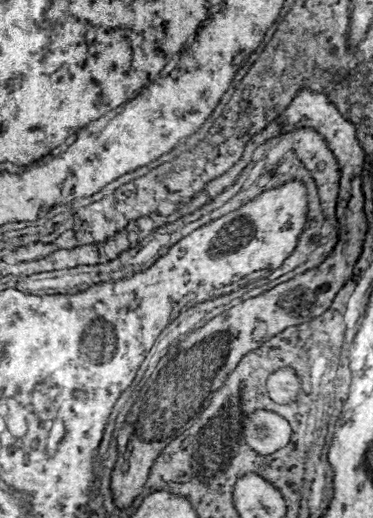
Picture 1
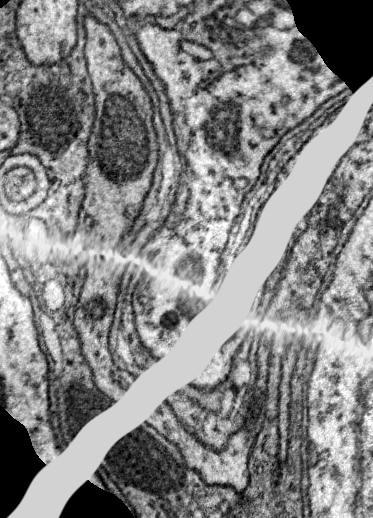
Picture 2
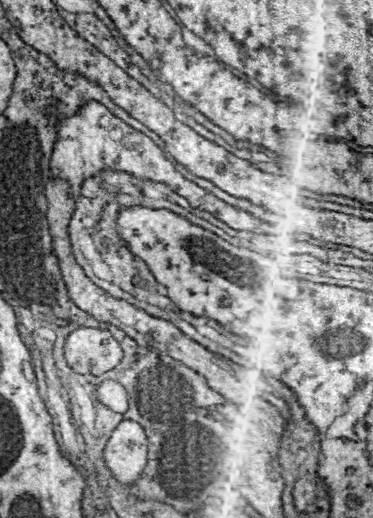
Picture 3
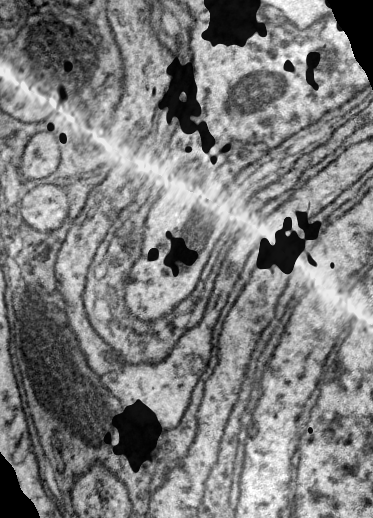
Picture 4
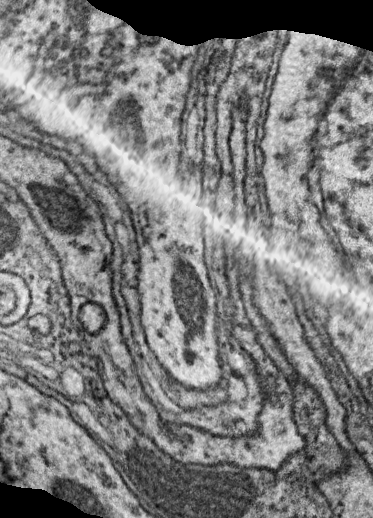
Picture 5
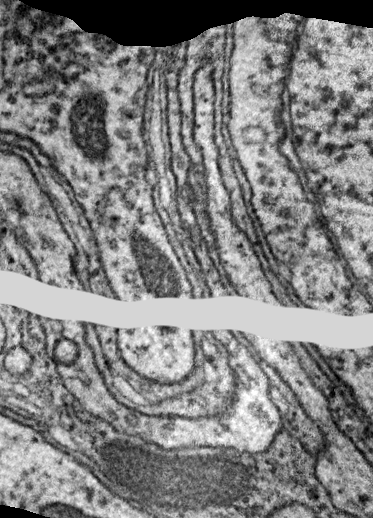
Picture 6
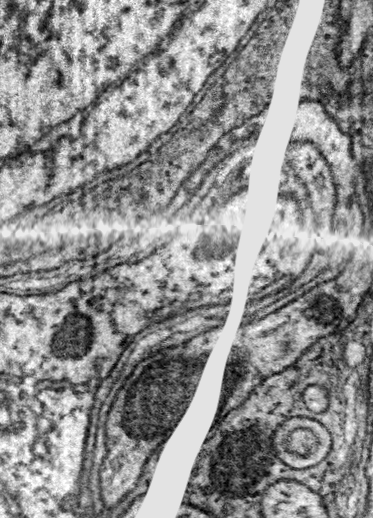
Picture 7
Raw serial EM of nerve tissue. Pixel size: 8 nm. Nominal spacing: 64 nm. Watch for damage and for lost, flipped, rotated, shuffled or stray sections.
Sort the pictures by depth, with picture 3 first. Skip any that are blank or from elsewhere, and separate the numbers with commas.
3, 4, 6, 5, 2, 7, 1

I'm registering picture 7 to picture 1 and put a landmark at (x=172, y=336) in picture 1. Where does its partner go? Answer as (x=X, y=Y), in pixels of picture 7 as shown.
(x=166, y=329)

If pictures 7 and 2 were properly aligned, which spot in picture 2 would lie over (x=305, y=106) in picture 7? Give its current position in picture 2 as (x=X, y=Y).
(x=246, y=480)

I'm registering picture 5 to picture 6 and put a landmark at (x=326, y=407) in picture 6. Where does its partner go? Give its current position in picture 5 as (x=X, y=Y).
(x=343, y=422)

